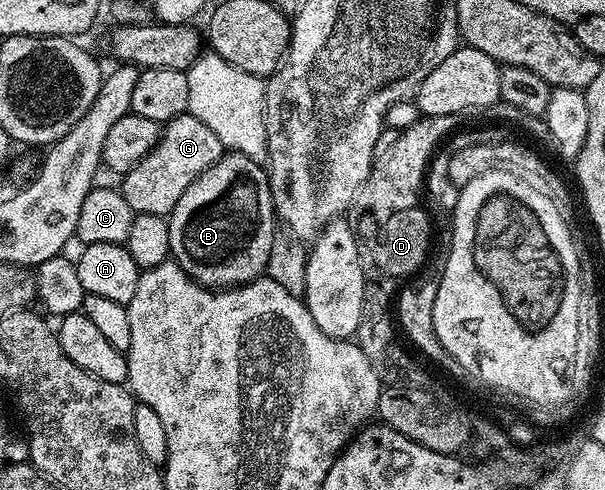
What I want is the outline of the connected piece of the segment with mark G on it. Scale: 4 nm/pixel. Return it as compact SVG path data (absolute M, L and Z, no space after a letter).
M191 114L176 116L161 129L157 145L129 172L124 173L119 190L127 198L127 206L136 214L155 214L168 217L175 202L183 198L183 190L199 178L223 154L219 138L199 118Z

